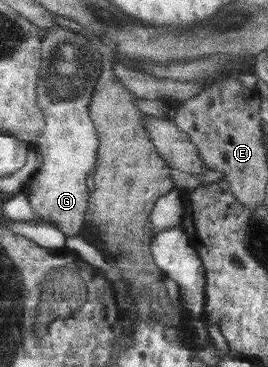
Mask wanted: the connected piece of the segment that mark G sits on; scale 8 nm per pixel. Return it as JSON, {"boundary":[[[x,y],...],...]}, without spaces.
{"boundary":[[[55,26],[50,29],[48,39],[43,39],[42,55],[40,77],[46,93],[38,93],[38,99],[46,115],[46,128],[34,149],[40,152],[43,164],[22,192],[31,201],[36,217],[55,223],[67,236],[78,236],[86,229],[85,219],[91,198],[86,179],[97,166],[98,151],[102,145],[89,106],[103,74],[102,53],[90,39],[76,31]]]}

